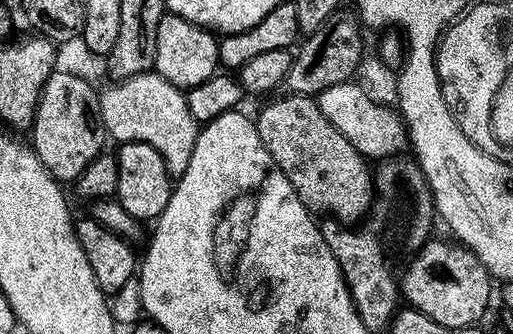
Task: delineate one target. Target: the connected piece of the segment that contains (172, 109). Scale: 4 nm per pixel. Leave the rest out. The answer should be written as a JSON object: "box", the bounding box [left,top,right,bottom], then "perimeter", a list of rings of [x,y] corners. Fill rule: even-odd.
{"box":[98,70,200,176],"perimeter":[[[155,70],[150,72],[139,72],[138,75],[123,77],[113,81],[104,92],[99,93],[98,103],[100,105],[100,120],[105,128],[105,133],[117,143],[128,143],[130,141],[144,141],[158,150],[167,168],[174,176],[184,173],[189,165],[190,155],[193,154],[194,142],[197,141],[197,134],[200,124],[193,117],[186,102],[187,95],[170,82],[166,82]]]}

